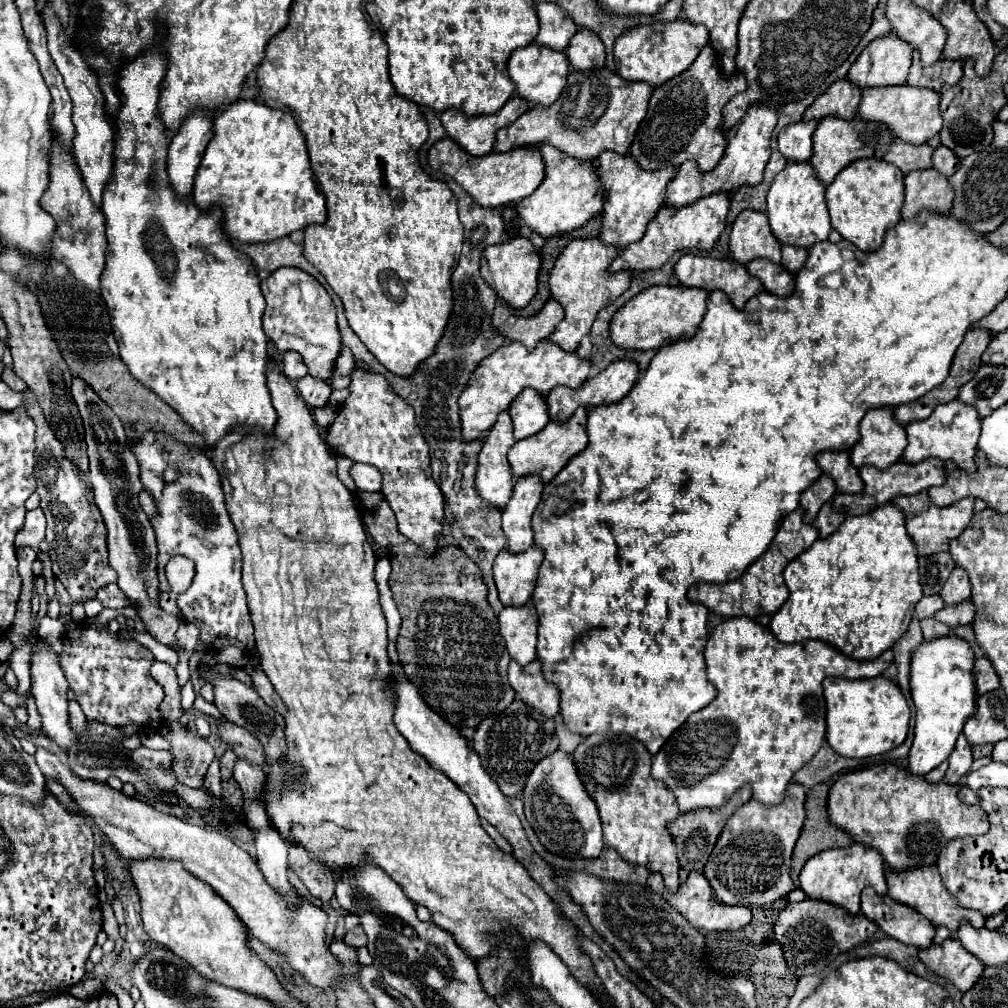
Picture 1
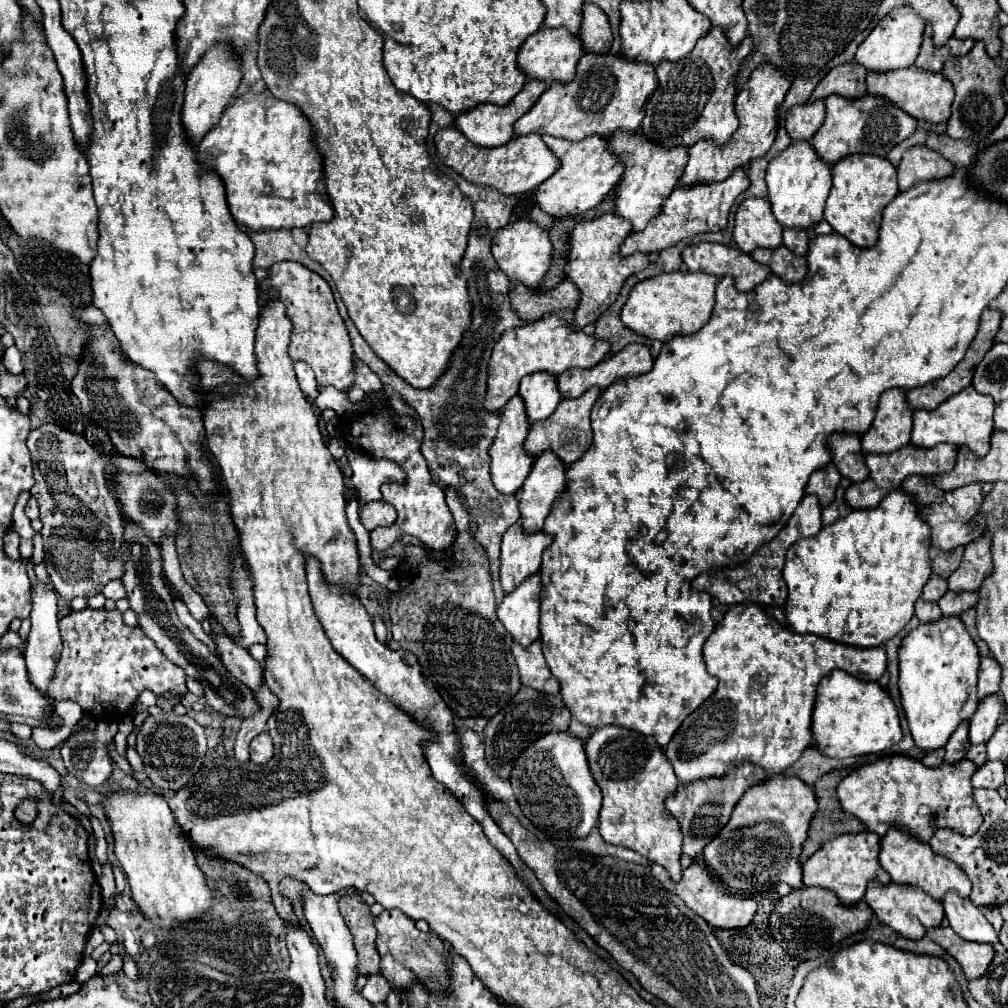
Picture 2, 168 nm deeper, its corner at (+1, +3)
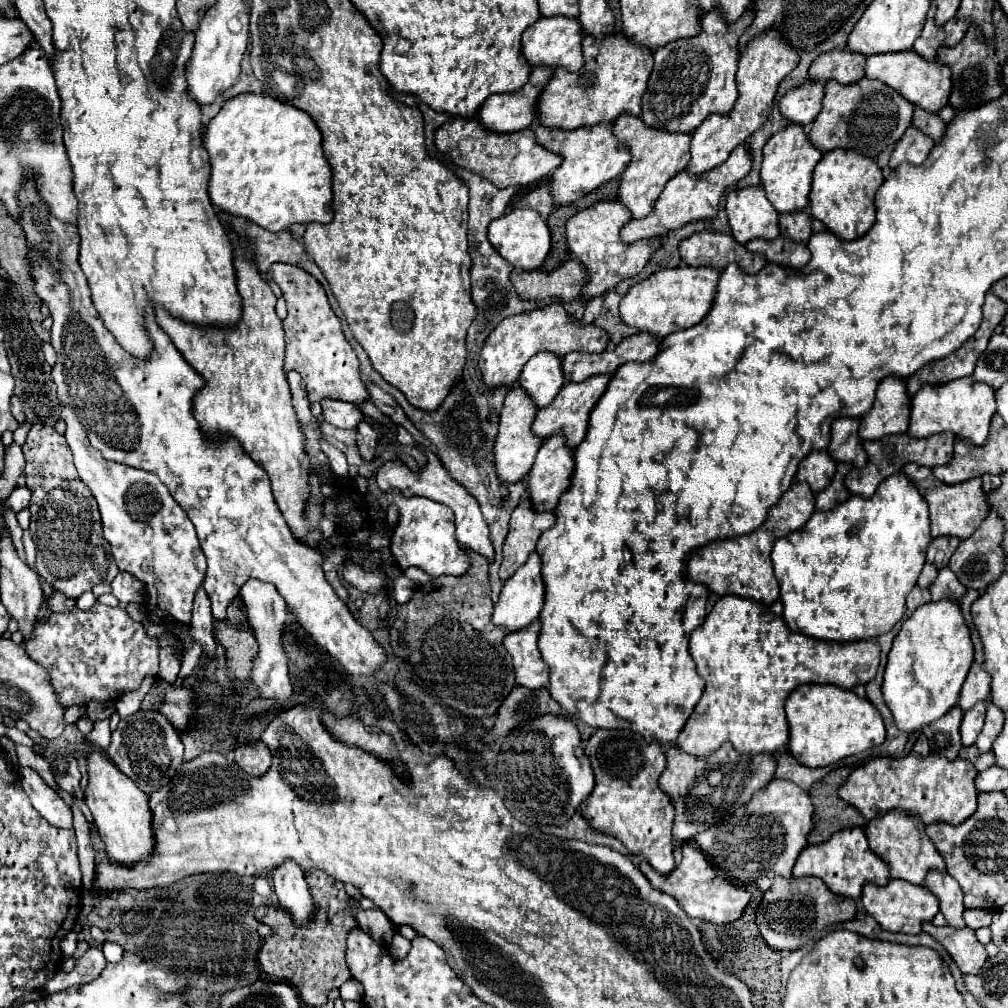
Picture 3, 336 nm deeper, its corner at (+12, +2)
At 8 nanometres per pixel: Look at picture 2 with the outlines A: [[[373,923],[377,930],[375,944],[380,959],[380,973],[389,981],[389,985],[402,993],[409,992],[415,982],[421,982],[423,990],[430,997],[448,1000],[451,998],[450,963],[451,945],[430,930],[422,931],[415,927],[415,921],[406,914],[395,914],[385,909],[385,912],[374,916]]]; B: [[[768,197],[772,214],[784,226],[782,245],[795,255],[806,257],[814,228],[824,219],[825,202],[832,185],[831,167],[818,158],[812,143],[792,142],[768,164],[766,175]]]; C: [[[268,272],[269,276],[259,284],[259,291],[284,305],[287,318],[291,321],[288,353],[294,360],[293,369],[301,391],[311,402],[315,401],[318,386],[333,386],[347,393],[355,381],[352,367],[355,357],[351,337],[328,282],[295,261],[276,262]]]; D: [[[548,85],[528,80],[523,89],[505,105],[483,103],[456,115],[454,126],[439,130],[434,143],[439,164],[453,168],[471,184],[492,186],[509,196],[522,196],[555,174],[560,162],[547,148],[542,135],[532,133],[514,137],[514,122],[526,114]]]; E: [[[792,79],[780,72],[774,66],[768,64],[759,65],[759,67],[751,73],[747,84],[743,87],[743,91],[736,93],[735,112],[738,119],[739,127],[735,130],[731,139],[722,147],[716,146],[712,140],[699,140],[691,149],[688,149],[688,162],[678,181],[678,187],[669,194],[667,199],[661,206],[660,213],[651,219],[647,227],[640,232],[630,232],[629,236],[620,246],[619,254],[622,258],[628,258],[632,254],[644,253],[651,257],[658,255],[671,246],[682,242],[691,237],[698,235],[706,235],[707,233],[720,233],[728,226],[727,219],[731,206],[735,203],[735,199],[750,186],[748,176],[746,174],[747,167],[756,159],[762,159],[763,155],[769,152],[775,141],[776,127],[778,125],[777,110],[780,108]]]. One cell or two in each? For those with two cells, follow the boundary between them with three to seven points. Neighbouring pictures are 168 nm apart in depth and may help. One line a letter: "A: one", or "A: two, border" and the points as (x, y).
A: one
B: two, border (784, 228), (804, 229), (811, 234)
C: two, border (294, 361), (296, 359), (304, 361), (312, 370), (318, 385)
D: two, border (454, 126), (472, 143), (485, 147), (494, 147), (514, 137)
E: two, border (746, 169), (737, 168), (725, 180), (707, 184), (678, 186)

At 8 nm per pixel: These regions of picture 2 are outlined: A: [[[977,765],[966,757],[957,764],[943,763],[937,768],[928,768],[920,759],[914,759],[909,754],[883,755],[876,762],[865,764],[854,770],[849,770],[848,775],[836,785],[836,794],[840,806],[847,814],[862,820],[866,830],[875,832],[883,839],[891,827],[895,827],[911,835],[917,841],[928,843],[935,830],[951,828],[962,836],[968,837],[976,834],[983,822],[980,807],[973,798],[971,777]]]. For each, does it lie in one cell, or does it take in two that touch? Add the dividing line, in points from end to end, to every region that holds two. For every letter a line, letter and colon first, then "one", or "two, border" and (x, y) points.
A: one

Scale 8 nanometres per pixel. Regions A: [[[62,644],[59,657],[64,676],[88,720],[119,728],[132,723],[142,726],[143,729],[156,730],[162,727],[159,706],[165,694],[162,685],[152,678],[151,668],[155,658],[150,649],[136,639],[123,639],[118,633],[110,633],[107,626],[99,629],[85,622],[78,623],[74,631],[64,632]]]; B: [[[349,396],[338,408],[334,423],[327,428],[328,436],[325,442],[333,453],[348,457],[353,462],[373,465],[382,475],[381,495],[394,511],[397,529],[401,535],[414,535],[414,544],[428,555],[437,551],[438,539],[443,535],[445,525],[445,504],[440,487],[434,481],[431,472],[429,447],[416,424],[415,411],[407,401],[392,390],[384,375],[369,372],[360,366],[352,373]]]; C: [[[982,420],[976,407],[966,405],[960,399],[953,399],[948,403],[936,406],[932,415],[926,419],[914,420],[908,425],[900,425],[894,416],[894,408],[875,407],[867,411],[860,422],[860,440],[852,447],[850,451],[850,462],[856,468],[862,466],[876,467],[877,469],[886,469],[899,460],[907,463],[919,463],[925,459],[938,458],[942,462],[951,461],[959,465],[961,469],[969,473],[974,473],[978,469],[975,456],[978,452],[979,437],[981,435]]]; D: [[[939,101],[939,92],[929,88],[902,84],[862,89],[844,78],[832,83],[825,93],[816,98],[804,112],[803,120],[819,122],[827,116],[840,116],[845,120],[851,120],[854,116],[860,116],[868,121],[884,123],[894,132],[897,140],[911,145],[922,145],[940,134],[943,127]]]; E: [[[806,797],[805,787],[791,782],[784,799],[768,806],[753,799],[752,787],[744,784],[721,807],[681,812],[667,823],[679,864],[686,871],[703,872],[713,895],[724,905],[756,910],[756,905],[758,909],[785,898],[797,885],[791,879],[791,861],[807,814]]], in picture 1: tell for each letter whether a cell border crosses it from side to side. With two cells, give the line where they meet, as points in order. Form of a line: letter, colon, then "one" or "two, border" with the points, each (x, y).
A: one
B: one
C: two, border (905, 426), (906, 446), (903, 449), (901, 459)
D: two, border (863, 89), (856, 112), (857, 115)
E: two, border (752, 798), (744, 802), (727, 819), (702, 867), (703, 871)

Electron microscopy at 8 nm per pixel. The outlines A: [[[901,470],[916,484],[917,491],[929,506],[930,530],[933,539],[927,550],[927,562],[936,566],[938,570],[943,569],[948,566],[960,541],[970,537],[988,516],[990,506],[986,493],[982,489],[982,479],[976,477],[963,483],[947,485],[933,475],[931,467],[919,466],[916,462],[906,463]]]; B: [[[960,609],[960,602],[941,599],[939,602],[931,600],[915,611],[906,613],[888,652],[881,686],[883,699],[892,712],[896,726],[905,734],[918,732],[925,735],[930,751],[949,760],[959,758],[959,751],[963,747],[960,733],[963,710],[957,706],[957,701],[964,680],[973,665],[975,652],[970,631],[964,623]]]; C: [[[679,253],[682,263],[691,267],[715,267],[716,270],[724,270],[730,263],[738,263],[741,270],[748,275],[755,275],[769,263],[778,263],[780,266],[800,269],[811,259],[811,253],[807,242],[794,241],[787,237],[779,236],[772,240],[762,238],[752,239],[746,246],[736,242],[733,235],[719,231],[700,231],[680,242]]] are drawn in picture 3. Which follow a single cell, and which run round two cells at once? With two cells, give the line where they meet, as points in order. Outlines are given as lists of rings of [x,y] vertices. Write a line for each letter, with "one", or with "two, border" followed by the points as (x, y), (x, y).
A: two, border (933, 538), (943, 535), (954, 535), (960, 540)
B: two, border (956, 706), (954, 705), (942, 717), (925, 726), (920, 732)
C: two, border (744, 246), (752, 252), (761, 253), (767, 261)

